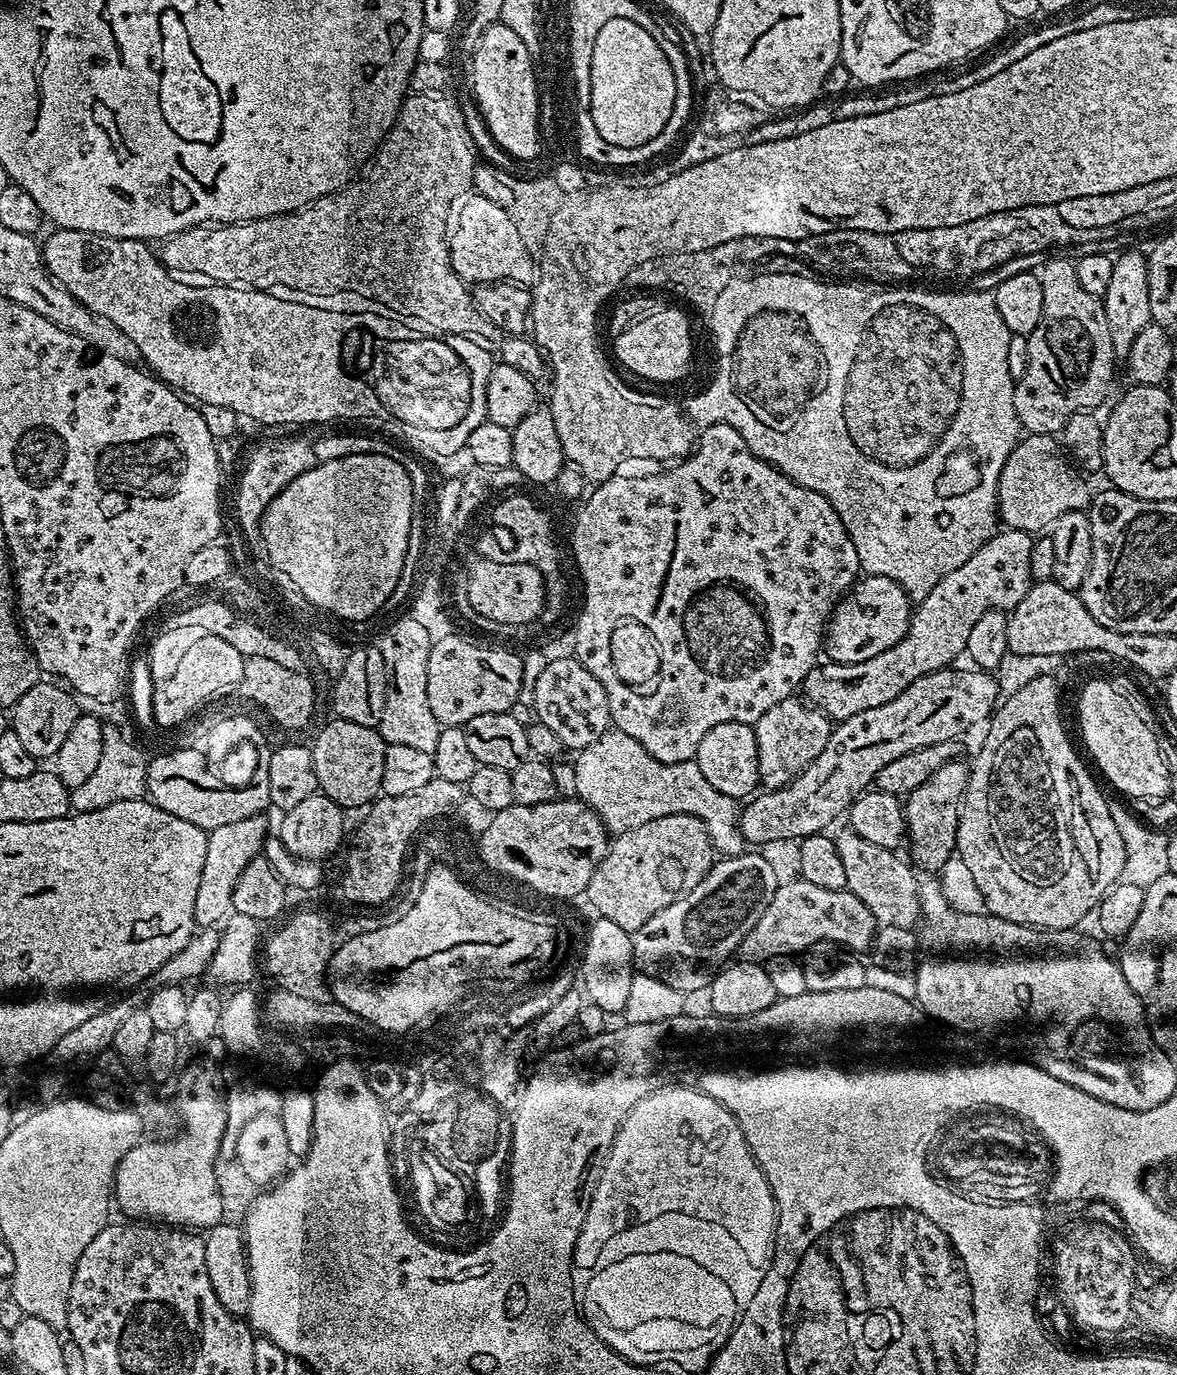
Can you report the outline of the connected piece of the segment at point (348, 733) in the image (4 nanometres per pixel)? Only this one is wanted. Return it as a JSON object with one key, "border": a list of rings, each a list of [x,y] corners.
{"border":[[[332,718],[332,721],[317,734],[316,741],[311,741],[310,744],[319,791],[345,810],[360,807],[363,809],[371,805],[380,792],[384,746],[385,742],[376,728]]]}

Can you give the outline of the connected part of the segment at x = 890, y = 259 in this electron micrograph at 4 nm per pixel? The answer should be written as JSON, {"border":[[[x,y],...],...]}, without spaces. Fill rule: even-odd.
{"border":[[[839,228],[823,232],[820,236],[808,237],[802,248],[803,259],[812,266],[817,273],[833,272],[833,277],[848,278],[850,274],[876,274],[878,276],[890,276],[892,278],[908,278],[915,267],[907,263],[898,254],[895,237],[886,232],[874,232],[866,230],[850,230]]]}

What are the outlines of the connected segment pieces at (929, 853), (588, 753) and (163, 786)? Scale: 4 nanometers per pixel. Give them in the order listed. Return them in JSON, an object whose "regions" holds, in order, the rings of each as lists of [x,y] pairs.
{"regions":[[[[963,759],[951,760],[942,766],[929,780],[922,782],[918,790],[906,797],[904,818],[906,836],[912,840],[911,859],[917,865],[940,868],[956,852],[956,831],[960,825],[960,814],[964,802],[964,792],[968,788],[969,765]]],[[[609,728],[598,742],[582,748],[575,755],[573,764],[576,796],[598,813],[609,833],[620,835],[668,814],[690,813],[707,826],[717,853],[739,856],[745,851],[746,841],[741,834],[737,799],[714,789],[703,777],[695,759],[660,763],[640,742]]],[[[165,750],[161,756],[152,756],[148,761],[148,791],[152,803],[157,804],[166,814],[174,814],[174,818],[182,818],[186,822],[194,822],[194,826],[210,833],[218,826],[226,826],[230,822],[238,822],[241,818],[259,816],[269,811],[272,799],[260,794],[256,796],[238,796],[235,790],[232,794],[232,802],[218,802],[222,800],[222,794],[212,794],[212,790],[198,790],[196,786],[190,786],[190,780],[184,772],[182,776],[182,764],[178,764],[178,758],[171,750]]]]}

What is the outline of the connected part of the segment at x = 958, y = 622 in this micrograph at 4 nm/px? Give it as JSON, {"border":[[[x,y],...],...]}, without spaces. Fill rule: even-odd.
{"border":[[[1018,529],[997,531],[974,555],[966,558],[966,562],[962,562],[958,570],[950,570],[950,574],[946,574],[946,578],[942,578],[942,582],[938,582],[938,586],[934,586],[934,590],[930,590],[926,598],[915,605],[906,634],[894,646],[890,646],[890,650],[882,650],[882,654],[874,654],[874,658],[866,658],[866,662],[828,662],[824,669],[812,668],[802,685],[802,692],[805,692],[803,695],[825,716],[839,722],[854,714],[862,714],[862,710],[874,710],[874,706],[886,706],[886,702],[894,702],[894,698],[898,698],[902,690],[914,686],[918,678],[931,672],[939,672],[959,661],[956,659],[965,655],[970,642],[970,630],[974,630],[974,625],[978,623],[978,618],[982,618],[982,614],[1011,610],[1018,602],[1022,602],[1022,598],[1026,598],[1034,583],[1030,572],[1032,542],[1033,537],[1029,533]]]}

